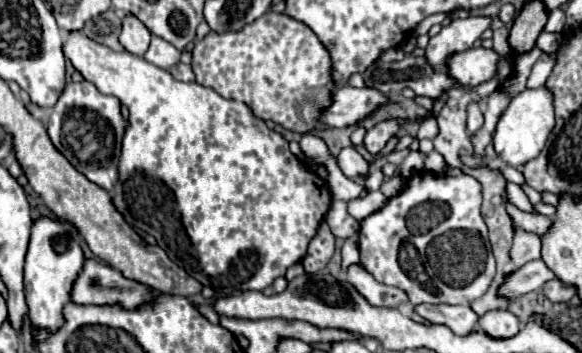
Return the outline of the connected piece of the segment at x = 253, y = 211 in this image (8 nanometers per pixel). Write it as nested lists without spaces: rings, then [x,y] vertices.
[[[77,30],[67,32],[67,38],[63,42],[63,54],[87,82],[95,84],[97,90],[103,94],[117,96],[119,102],[125,104],[129,110],[129,120],[127,120],[127,128],[125,128],[123,142],[121,142],[121,158],[119,158],[119,166],[117,166],[119,168],[119,180],[115,182],[113,190],[109,192],[113,206],[119,210],[119,214],[125,218],[125,222],[129,226],[133,226],[137,232],[145,232],[145,234],[153,236],[157,240],[157,244],[167,252],[167,256],[179,268],[183,268],[187,274],[191,274],[203,286],[213,288],[217,296],[231,296],[231,294],[239,294],[239,292],[247,292],[247,290],[265,290],[267,286],[271,286],[271,282],[275,278],[285,276],[285,270],[289,266],[301,262],[301,258],[307,252],[309,240],[315,236],[319,222],[327,214],[327,208],[331,202],[329,186],[305,162],[301,162],[297,156],[293,156],[289,150],[289,142],[279,132],[269,130],[265,126],[265,122],[259,120],[245,102],[227,100],[227,98],[219,96],[215,90],[205,88],[197,82],[175,80],[167,70],[157,68],[157,66],[149,64],[147,60],[143,60],[135,54],[129,54],[125,50],[113,52],[111,48],[107,48],[99,42],[93,42],[91,38],[87,38],[85,34],[81,34]]]

